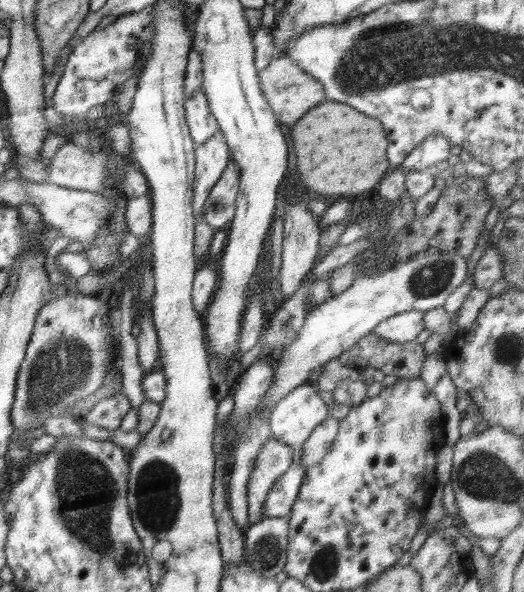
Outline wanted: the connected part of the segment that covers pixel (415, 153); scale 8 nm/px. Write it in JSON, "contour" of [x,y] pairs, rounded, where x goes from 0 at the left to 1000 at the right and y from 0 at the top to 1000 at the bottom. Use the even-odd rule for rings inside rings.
{"contour":[[[842,225],[823,226],[781,258],[763,285],[773,296],[788,287],[826,287],[836,275],[861,265],[861,250],[863,243],[853,230]]]}

